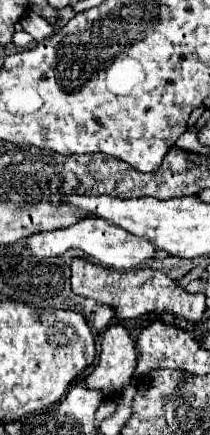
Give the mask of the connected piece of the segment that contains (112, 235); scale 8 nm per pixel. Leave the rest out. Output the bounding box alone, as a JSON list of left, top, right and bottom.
[27,217,157,269]

